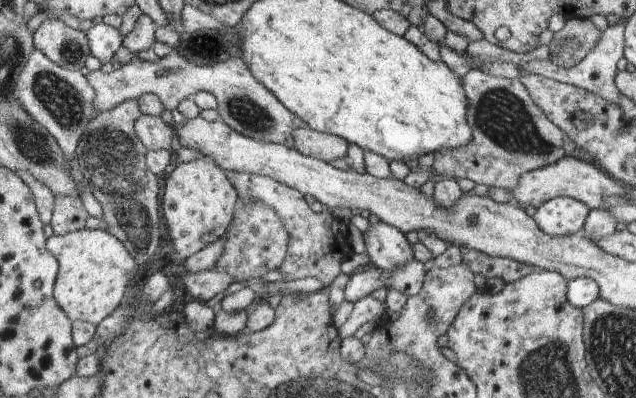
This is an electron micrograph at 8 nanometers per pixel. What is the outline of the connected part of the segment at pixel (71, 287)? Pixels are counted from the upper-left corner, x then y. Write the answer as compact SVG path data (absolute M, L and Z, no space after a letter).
M105 226L98 229L83 228L65 235L54 234L50 237L47 247L60 261L58 279L54 285L54 298L71 321L91 322L97 326L119 309L123 301L127 301L127 293L134 293L131 292L131 278L136 276L137 262L125 248L125 243L120 240L120 237L109 233Z

